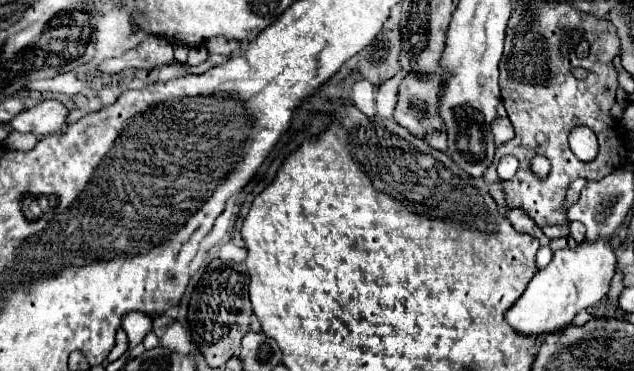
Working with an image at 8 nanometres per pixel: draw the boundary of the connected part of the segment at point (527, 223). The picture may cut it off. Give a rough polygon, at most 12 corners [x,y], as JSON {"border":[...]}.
{"border":[[511,208],[505,216],[517,232],[529,234],[541,246],[549,244],[543,230],[523,208]]}

